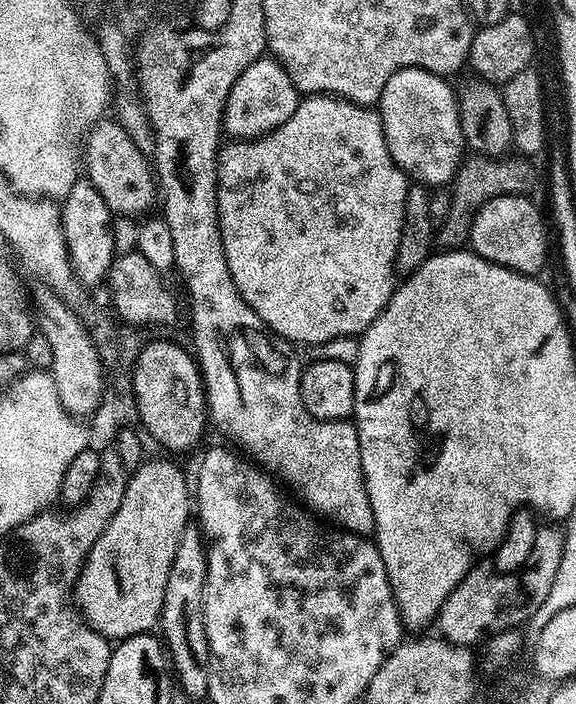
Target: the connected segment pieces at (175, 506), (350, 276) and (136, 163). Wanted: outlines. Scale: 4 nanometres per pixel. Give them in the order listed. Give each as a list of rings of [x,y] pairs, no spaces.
[[[145,459],[141,468],[129,475],[126,494],[122,494],[122,506],[118,506],[118,514],[110,518],[110,526],[102,530],[102,538],[94,542],[76,580],[74,593],[84,621],[96,632],[101,632],[109,642],[151,633],[159,625],[166,578],[170,578],[170,566],[174,566],[174,550],[178,550],[178,542],[190,522],[188,504],[190,508],[189,477],[187,480],[183,470],[172,460]]]
[[[305,95],[300,101],[300,105],[272,132],[267,132],[265,136],[259,136],[256,140],[232,140],[221,147],[216,158],[216,205],[218,206],[218,222],[220,232],[262,232],[262,224],[272,224],[276,226],[274,230],[278,234],[298,234],[306,244],[310,244],[312,254],[316,254],[316,274],[312,276],[288,276],[286,284],[274,284],[268,288],[238,288],[238,294],[262,318],[262,322],[284,340],[288,340],[294,346],[308,344],[315,346],[330,342],[332,339],[340,339],[343,336],[359,337],[367,328],[380,317],[380,311],[388,305],[388,299],[392,296],[397,287],[398,269],[396,265],[396,255],[399,250],[399,242],[403,238],[405,224],[405,206],[407,202],[407,192],[410,185],[409,177],[394,162],[390,150],[386,146],[384,137],[384,127],[380,121],[379,111],[375,107],[363,104],[351,104],[349,100],[341,100],[338,96],[309,96]]]
[[[103,118],[95,121],[82,140],[82,164],[86,169],[87,181],[92,183],[94,190],[98,190],[98,194],[102,194],[102,202],[117,217],[143,217],[148,214],[143,212],[155,206],[158,180],[153,165],[149,157],[138,150],[122,126]]]

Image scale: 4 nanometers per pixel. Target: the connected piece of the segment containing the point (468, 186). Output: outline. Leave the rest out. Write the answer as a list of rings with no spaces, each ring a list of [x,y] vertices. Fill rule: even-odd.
[[[476,154],[465,159],[460,165],[460,170],[450,185],[452,193],[450,214],[446,214],[446,218],[439,221],[435,229],[435,243],[441,249],[463,249],[472,235],[472,219],[476,217],[476,212],[495,196],[518,196],[529,191],[527,188],[532,184],[532,168],[528,164],[531,163],[524,158],[512,159]]]

